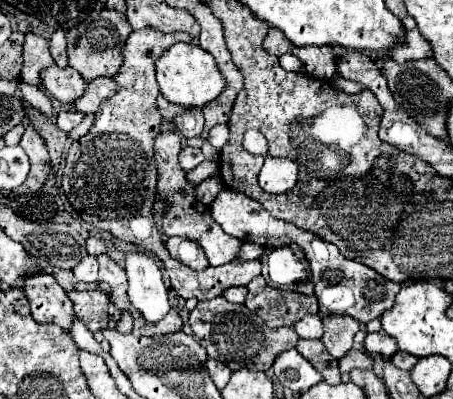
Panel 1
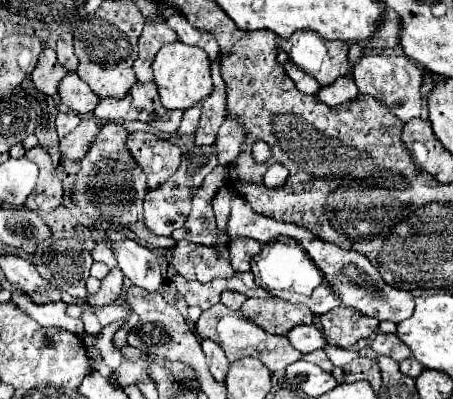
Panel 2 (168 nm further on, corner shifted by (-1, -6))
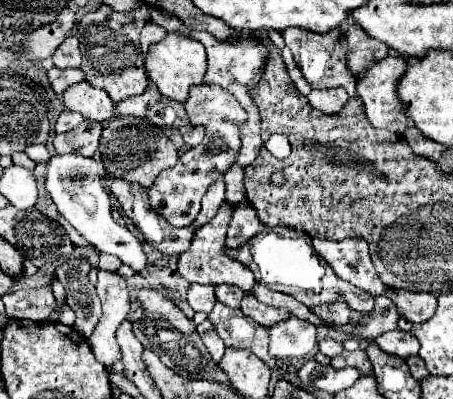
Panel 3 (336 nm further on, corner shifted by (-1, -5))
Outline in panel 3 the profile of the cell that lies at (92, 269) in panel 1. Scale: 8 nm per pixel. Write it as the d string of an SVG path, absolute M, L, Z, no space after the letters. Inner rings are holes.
M99 254L99 270L109 270L109 272L117 272L117 268L121 266L121 260L115 256L107 256L107 254Z

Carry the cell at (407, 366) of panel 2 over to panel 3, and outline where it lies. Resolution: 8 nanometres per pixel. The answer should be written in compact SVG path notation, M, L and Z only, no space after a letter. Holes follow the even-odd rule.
M411 356L411 358L407 358L407 366L409 366L411 374L413 374L417 380L423 380L423 378L427 376L425 362L423 362L419 356Z

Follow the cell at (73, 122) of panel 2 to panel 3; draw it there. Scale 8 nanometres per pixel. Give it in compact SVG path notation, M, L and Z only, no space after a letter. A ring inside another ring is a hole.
M63 110L57 118L57 124L55 124L55 132L61 134L61 132L67 132L67 130L73 130L75 126L79 126L85 118L79 116L77 112L69 112L69 110Z

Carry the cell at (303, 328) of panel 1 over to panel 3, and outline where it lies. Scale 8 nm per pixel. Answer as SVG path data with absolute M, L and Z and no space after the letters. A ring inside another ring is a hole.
M289 318L269 328L269 352L277 358L303 358L317 346L317 328L305 320Z

